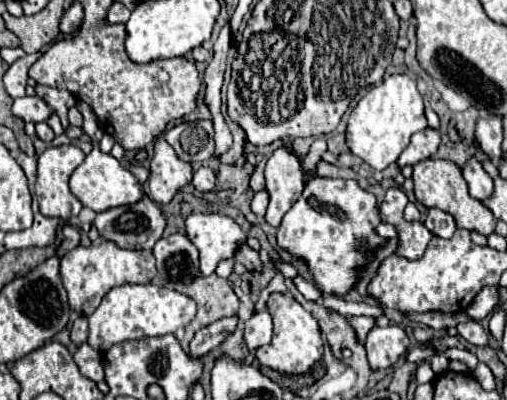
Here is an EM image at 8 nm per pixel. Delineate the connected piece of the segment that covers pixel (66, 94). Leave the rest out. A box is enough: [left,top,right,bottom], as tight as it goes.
[36,85,76,127]

